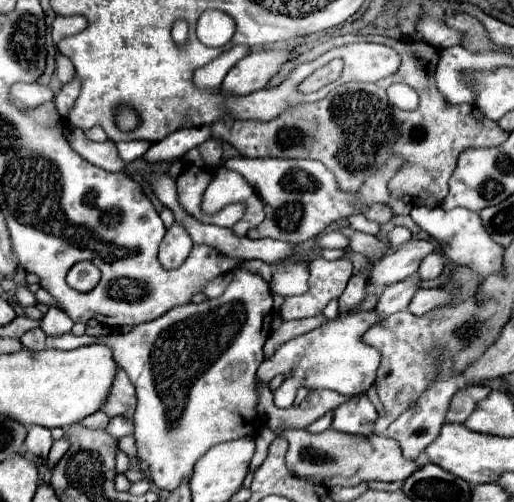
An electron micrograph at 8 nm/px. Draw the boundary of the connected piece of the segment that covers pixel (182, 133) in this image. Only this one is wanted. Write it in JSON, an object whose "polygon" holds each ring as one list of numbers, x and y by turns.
{"polygon":[[193,127,193,129,179,129,173,135,165,137,159,143,153,143,149,147,149,151,143,155,143,159,149,165,155,163,165,163,165,161,173,161,173,159,183,159,191,149,199,147,201,143,209,141,211,129,209,127]]}

